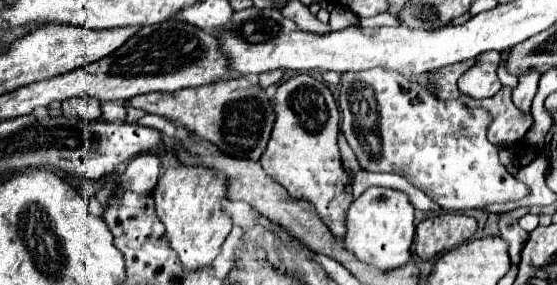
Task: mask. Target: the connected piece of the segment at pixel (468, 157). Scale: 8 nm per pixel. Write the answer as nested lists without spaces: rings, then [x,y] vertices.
[[[386,69],[344,73],[340,85],[342,87],[338,105],[342,113],[342,131],[364,171],[402,175],[414,187],[424,191],[434,203],[448,211],[482,209],[492,203],[520,201],[530,193],[530,189],[514,175],[510,175],[506,167],[498,161],[498,149],[486,139],[486,127],[490,117],[484,115],[484,111],[470,111],[458,99],[436,99],[428,93],[426,87]]]

